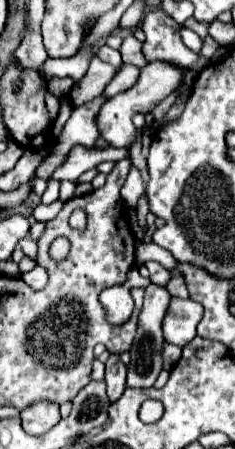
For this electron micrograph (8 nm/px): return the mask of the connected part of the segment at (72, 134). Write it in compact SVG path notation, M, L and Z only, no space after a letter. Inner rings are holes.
M98 96L82 106L76 106L70 120L66 122L62 134L58 136L52 154L38 166L36 176L40 178L50 178L50 174L54 172L54 168L58 164L62 164L62 160L66 158L66 154L70 152L70 148L74 144L82 144L92 148L96 138L98 138L98 126L94 124L94 116L98 116L98 108L102 108L102 104L106 102L104 96Z

